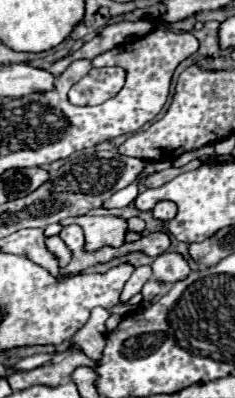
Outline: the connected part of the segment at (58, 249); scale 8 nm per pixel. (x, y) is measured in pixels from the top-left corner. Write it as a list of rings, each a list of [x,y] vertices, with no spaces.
[[[59,236],[45,238],[45,244],[49,251],[53,253],[59,261],[60,267],[65,267],[71,261],[72,254]]]

